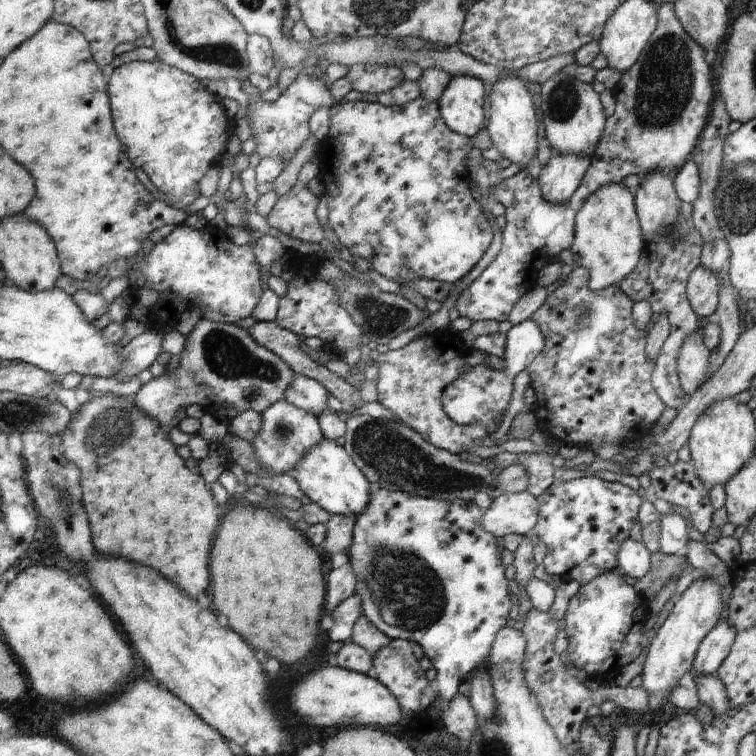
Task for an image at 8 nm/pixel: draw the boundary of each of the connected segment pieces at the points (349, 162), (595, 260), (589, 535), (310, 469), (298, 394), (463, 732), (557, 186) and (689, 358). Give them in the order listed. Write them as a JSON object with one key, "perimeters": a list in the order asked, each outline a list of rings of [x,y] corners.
{"perimeters":[[[[404,80],[398,88],[390,90],[390,92],[384,92],[384,94],[378,94],[377,97],[377,103],[363,100],[348,101],[344,104],[338,103],[331,108],[332,128],[330,128],[330,134],[324,140],[321,149],[323,171],[320,176],[326,188],[325,195],[328,198],[331,229],[335,231],[343,246],[346,246],[353,256],[366,258],[371,264],[371,269],[377,270],[387,279],[393,280],[402,286],[412,282],[412,280],[420,280],[420,278],[440,280],[454,285],[456,282],[460,282],[478,264],[486,250],[490,248],[490,242],[492,242],[490,226],[488,226],[488,222],[484,218],[484,212],[480,210],[478,202],[470,196],[468,180],[460,178],[460,176],[468,174],[462,168],[462,160],[472,150],[472,144],[470,144],[467,136],[460,136],[460,133],[448,126],[447,119],[442,114],[440,103],[430,102],[428,98],[424,98],[423,90],[418,80]]],[[[606,184],[598,188],[578,210],[574,222],[574,240],[569,250],[574,256],[574,266],[588,269],[590,290],[619,285],[638,266],[642,246],[643,232],[634,197],[624,184]]],[[[596,476],[580,477],[569,482],[552,484],[542,496],[538,496],[538,518],[533,528],[536,534],[547,546],[547,553],[543,565],[548,574],[558,573],[566,577],[565,581],[576,580],[580,586],[594,580],[602,572],[617,568],[617,552],[620,544],[630,537],[630,530],[638,520],[642,492],[620,482],[602,480]]],[[[325,437],[322,444],[318,444],[302,456],[298,468],[293,472],[302,490],[306,491],[313,502],[326,508],[333,515],[342,514],[358,518],[368,510],[372,502],[371,480],[356,464],[355,458],[352,458],[345,446],[338,445],[336,440]]],[[[296,372],[296,378],[288,386],[285,398],[320,417],[324,414],[324,410],[330,408],[332,392],[318,380]]],[[[465,695],[456,696],[446,710],[441,711],[444,724],[458,740],[472,740],[474,732],[478,730],[479,716]]],[[[554,153],[538,177],[544,200],[564,204],[572,198],[589,167],[588,156]]],[[[698,330],[690,334],[676,358],[678,376],[685,394],[691,395],[708,378],[708,358],[710,350],[706,348]]]]}

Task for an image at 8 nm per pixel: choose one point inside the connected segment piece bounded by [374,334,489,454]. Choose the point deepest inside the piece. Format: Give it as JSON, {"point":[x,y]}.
{"point":[412,382]}

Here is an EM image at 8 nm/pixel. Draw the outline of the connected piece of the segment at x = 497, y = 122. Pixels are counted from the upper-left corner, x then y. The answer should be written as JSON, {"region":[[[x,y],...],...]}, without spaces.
{"region":[[[505,71],[504,74],[506,74],[504,78],[500,78],[496,84],[492,84],[492,94],[488,96],[491,99],[488,134],[492,139],[492,146],[502,154],[503,158],[520,166],[524,171],[532,164],[532,158],[538,152],[540,121],[536,118],[532,94],[528,92],[524,82],[520,82],[520,78],[512,76],[512,74],[508,76],[508,71]]]}

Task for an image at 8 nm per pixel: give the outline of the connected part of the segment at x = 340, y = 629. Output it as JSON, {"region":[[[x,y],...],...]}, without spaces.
{"region":[[[356,593],[350,600],[346,600],[334,614],[329,617],[326,626],[326,637],[330,641],[338,642],[353,640],[355,626],[365,614],[364,600]]]}

